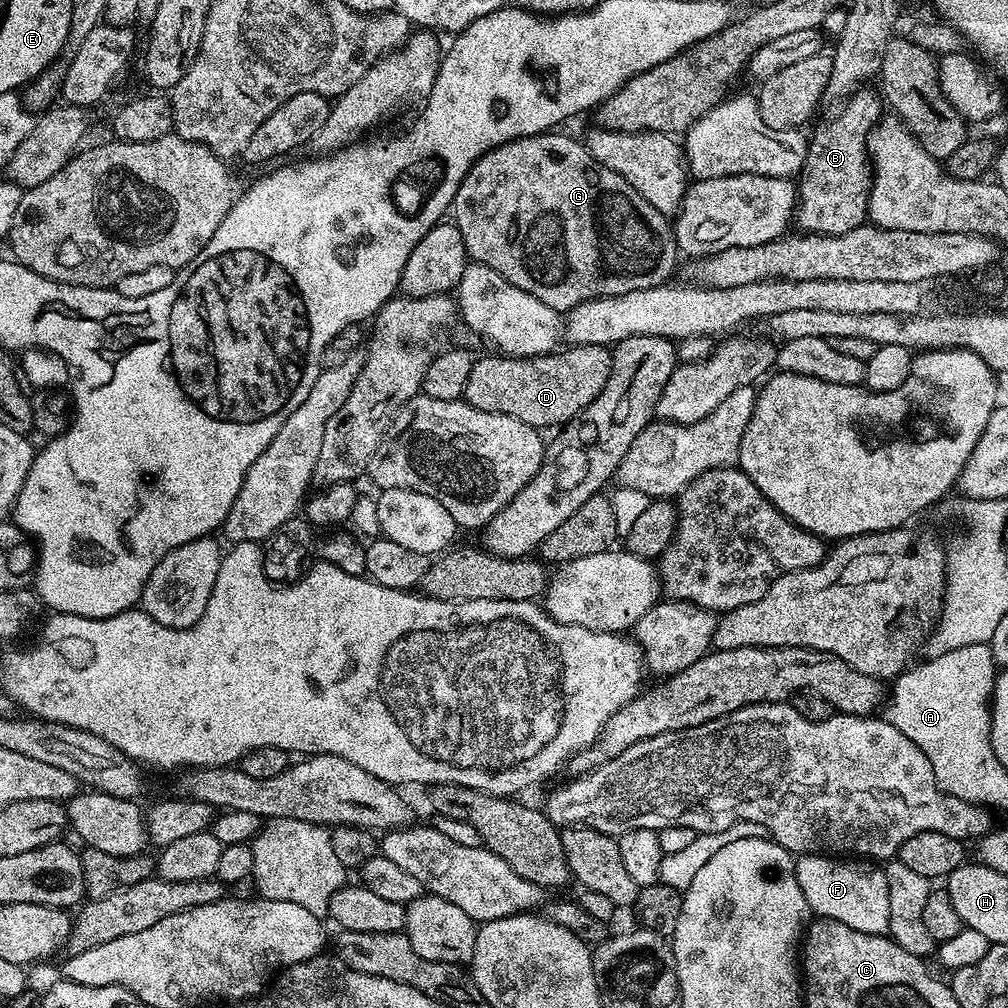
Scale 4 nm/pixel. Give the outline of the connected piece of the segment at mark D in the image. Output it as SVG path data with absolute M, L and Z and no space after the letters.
M578 344L565 347L565 352L553 350L546 356L529 355L527 358L517 358L503 354L484 356L473 359L472 369L466 378L463 401L483 412L506 414L510 418L518 418L537 430L555 429L575 421L578 413L585 408L591 408L594 398L606 386L608 375L612 369L612 352L602 344Z

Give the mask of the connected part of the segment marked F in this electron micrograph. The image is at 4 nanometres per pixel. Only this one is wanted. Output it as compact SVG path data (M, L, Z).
M832 854L801 855L794 867L798 886L817 917L837 920L859 932L888 932L890 898L883 867L856 858L837 858Z

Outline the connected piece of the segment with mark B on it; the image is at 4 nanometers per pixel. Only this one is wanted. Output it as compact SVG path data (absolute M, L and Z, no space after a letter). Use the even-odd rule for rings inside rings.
M864 91L853 92L840 109L845 108L825 128L818 129L816 137L808 144L806 166L798 173L794 213L795 227L800 227L797 229L801 233L837 236L865 223L868 207L866 177L870 172L870 164L866 159L868 133L872 131L876 121L881 119L882 104L875 91Z

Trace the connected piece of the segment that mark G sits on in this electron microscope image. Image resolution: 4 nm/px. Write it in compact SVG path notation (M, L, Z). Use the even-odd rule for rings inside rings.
M549 130L539 136L521 135L518 140L497 144L492 151L478 157L472 169L465 174L464 180L455 188L450 216L456 229L462 234L462 242L468 252L469 261L490 266L493 272L501 272L505 280L526 290L531 296L541 300L547 308L555 308L560 314L567 313L574 306L587 300L596 300L599 296L625 296L627 292L659 288L671 277L668 275L676 264L677 256L670 243L669 223L667 226L664 222L665 213L659 212L650 202L646 202L646 198L635 192L617 172L595 160L581 141L579 144L568 136L555 136L556 134L555 131Z

